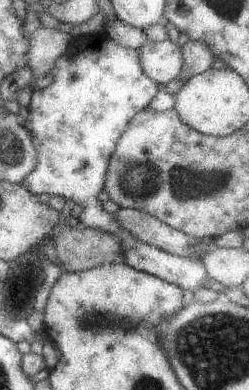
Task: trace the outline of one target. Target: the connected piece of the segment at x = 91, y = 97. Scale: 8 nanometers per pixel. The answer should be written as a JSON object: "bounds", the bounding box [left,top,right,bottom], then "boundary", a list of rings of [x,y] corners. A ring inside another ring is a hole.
{"bounds":[20,32,208,292],"boundary":[[[102,32],[89,35],[87,38],[72,38],[65,51],[57,55],[53,63],[49,65],[45,75],[51,77],[51,83],[43,89],[32,90],[31,99],[25,106],[28,114],[24,127],[29,131],[36,159],[33,170],[21,179],[20,185],[25,191],[37,197],[40,194],[49,197],[61,196],[65,201],[72,201],[73,207],[80,206],[82,210],[78,219],[81,227],[109,233],[109,237],[113,235],[121,247],[122,263],[128,267],[153,275],[181,290],[195,292],[198,288],[203,288],[205,279],[208,277],[200,259],[177,257],[135,239],[131,233],[127,233],[123,227],[117,225],[113,215],[104,211],[101,207],[102,203],[98,200],[98,195],[103,189],[107,163],[117,139],[125,131],[125,125],[129,123],[129,119],[147,108],[159,91],[157,84],[143,75],[137,49],[117,45],[109,41],[109,37]]]}

